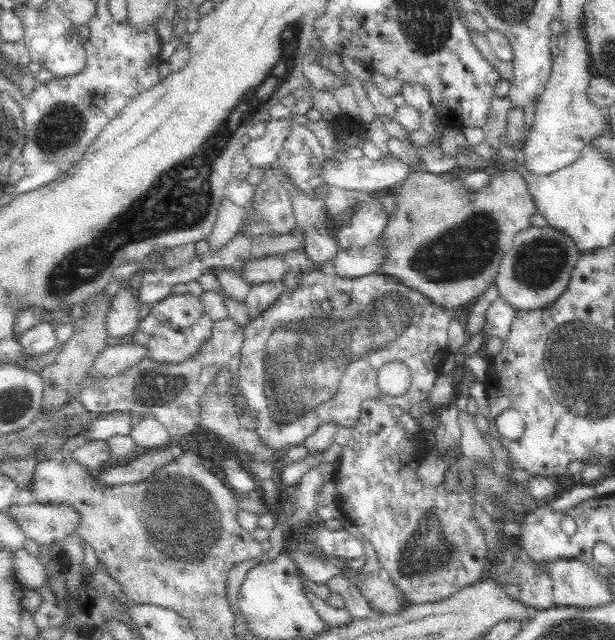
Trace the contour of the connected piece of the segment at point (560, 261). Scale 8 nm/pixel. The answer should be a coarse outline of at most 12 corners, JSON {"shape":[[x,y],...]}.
{"shape":[[553,228],[514,237],[494,280],[516,312],[549,305],[579,254]]}

